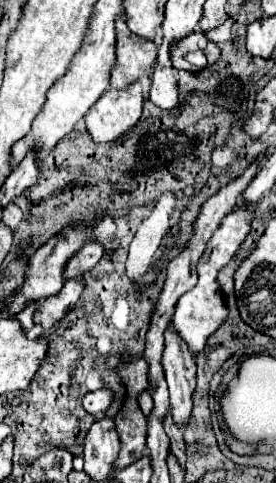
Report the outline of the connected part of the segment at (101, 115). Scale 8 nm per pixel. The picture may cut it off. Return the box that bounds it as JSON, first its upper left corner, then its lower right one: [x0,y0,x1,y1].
[85,83,143,143]

